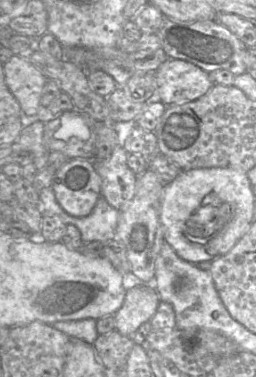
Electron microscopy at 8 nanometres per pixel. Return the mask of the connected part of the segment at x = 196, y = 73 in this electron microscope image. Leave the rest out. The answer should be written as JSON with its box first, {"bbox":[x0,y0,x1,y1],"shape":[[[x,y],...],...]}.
{"bbox":[155,58,213,106],"shape":[[[168,58],[155,71],[158,94],[166,106],[180,105],[205,95],[213,86],[209,73],[188,61]]]}

